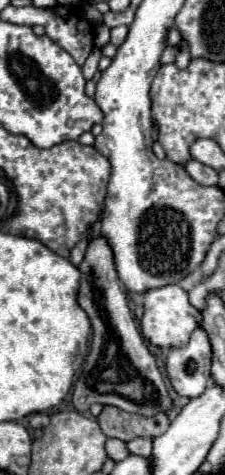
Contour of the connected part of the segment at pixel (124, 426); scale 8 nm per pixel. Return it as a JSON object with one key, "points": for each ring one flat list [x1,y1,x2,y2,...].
{"points":[[105,406,97,416,97,422,107,438,117,438,123,442,129,442,133,438,161,436,169,426,169,418,165,412,145,418,141,414,129,414,129,412,117,410,113,406]]}

